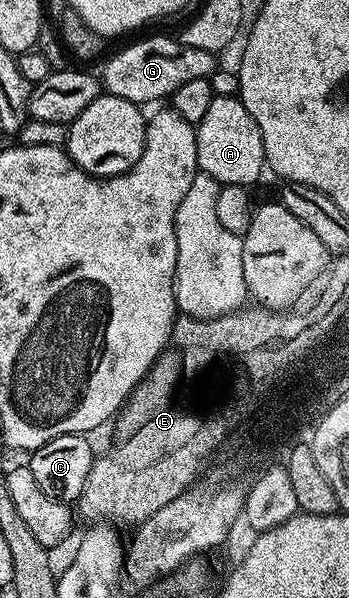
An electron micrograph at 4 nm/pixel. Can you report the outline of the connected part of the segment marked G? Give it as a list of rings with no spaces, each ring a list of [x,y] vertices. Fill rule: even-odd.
[[[146,37],[143,41],[134,41],[127,49],[122,49],[100,72],[101,80],[104,82],[104,89],[111,97],[128,99],[132,104],[139,107],[146,107],[149,101],[158,101],[161,97],[169,98],[184,83],[192,83],[192,79],[201,77],[213,78],[215,54],[199,49],[179,48],[179,53],[174,53],[174,41],[170,37]]]

